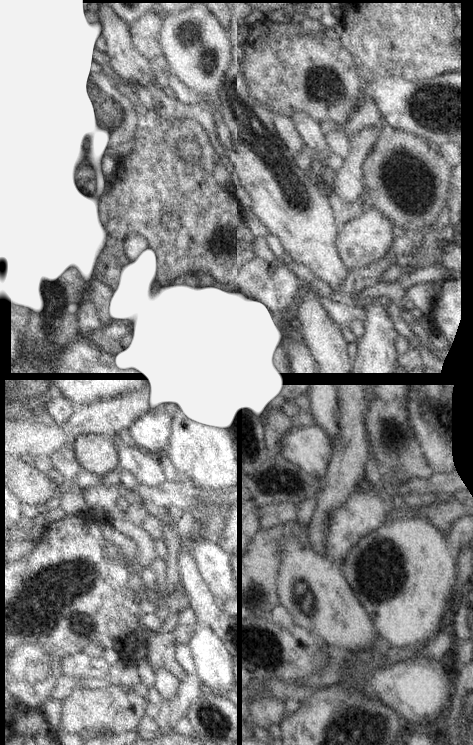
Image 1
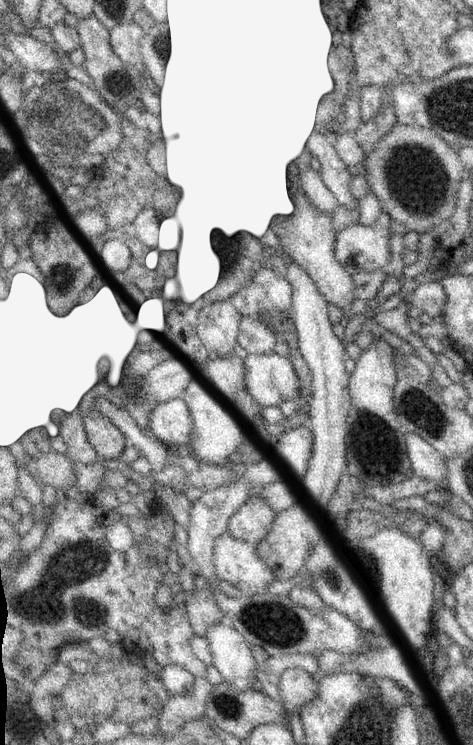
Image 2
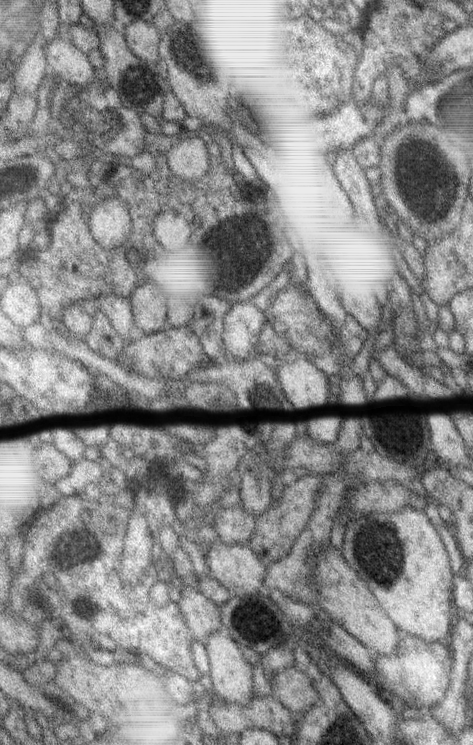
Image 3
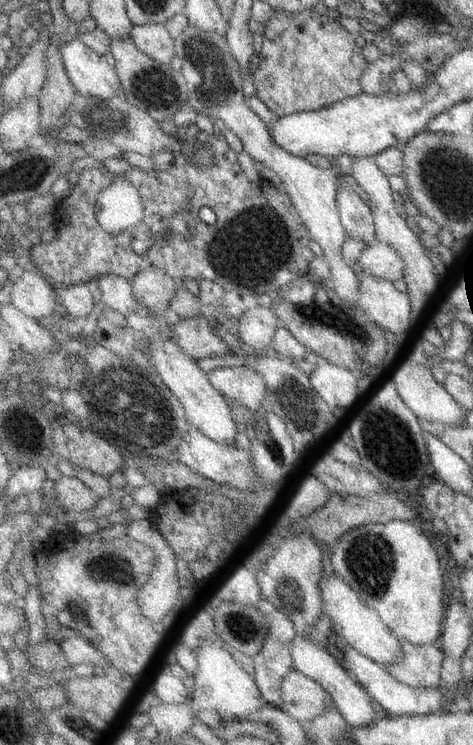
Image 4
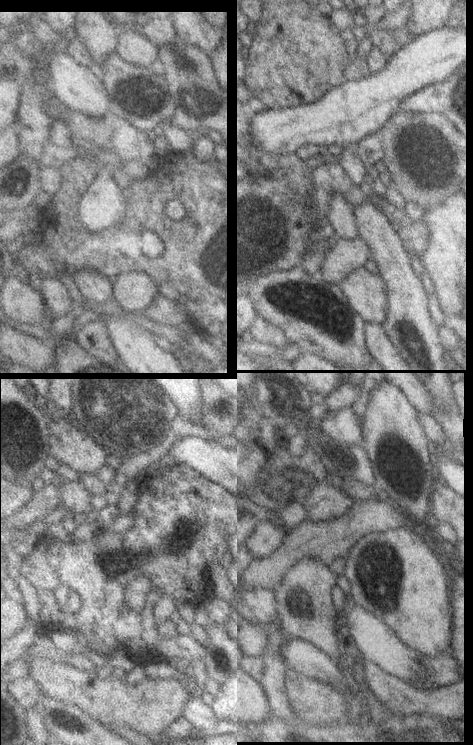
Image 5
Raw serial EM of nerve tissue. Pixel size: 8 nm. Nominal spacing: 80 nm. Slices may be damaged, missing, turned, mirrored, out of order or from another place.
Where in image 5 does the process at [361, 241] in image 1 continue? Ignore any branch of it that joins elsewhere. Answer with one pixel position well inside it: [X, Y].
[345, 257]

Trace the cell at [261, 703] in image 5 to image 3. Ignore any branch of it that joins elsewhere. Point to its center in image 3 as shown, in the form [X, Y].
[232, 677]

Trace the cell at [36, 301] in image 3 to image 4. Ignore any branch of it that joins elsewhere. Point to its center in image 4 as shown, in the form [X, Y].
[32, 294]

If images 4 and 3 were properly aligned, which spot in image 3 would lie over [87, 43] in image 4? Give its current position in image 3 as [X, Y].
[81, 46]

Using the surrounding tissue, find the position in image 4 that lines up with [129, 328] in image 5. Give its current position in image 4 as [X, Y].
[146, 321]

